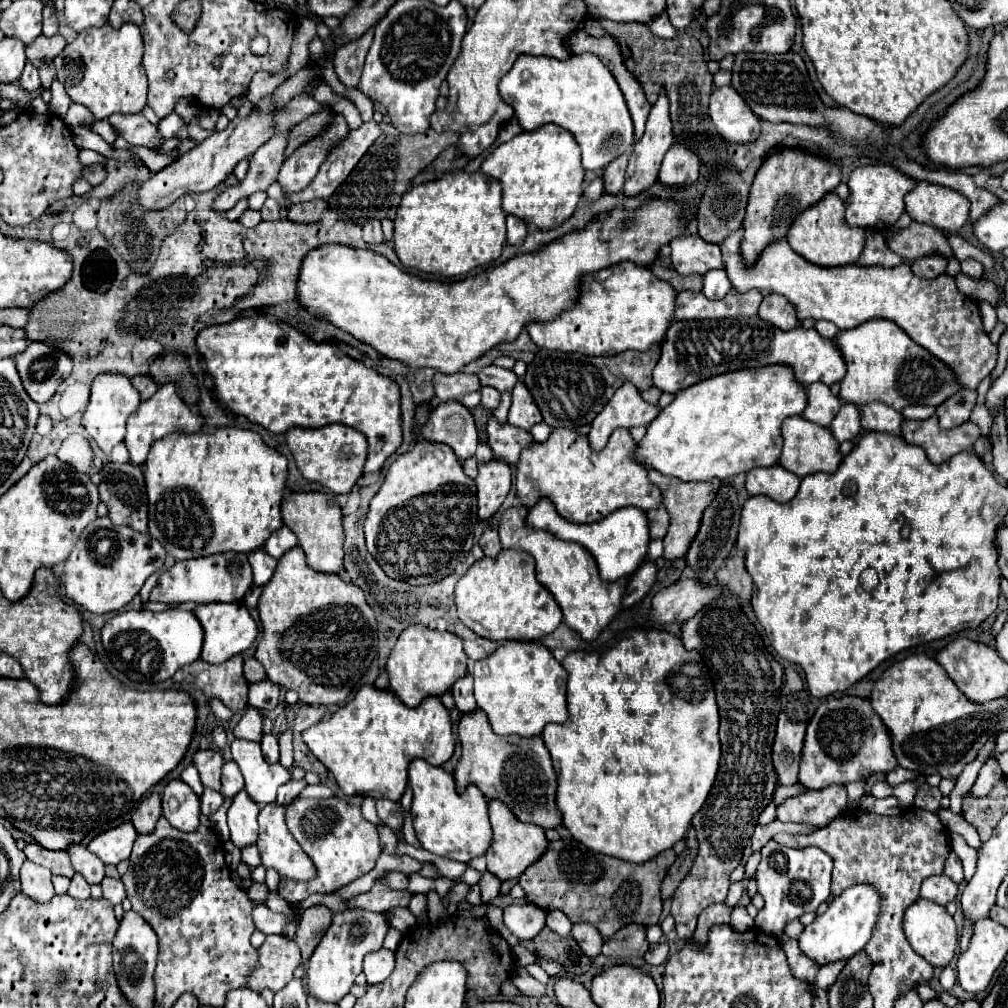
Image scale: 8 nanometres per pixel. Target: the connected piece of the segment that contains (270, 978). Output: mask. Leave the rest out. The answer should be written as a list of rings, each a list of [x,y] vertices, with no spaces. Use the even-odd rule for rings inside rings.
[[[267,936],[257,954],[257,966],[249,974],[249,988],[255,992],[265,988],[279,992],[293,980],[293,970],[301,964],[299,948],[287,936]]]

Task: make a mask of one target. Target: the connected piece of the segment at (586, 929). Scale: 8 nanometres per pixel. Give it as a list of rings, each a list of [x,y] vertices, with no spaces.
[[[575,924],[571,936],[575,938],[575,942],[581,946],[581,950],[583,950],[589,958],[595,958],[595,956],[601,952],[603,938],[601,938],[601,934],[599,934],[593,926]]]

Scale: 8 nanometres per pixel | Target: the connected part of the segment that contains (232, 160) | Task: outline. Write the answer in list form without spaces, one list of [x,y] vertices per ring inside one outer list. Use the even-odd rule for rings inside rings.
[[[267,98],[259,102],[259,114],[251,112],[247,120],[235,118],[233,122],[229,122],[227,130],[213,132],[211,138],[203,140],[195,150],[187,152],[177,162],[153,174],[139,188],[139,204],[143,204],[145,210],[163,210],[183,194],[205,192],[205,190],[215,188],[221,180],[225,180],[227,174],[233,172],[235,164],[241,158],[253,154],[261,144],[265,144],[271,138],[271,122],[273,122],[273,112],[271,112],[271,100]]]

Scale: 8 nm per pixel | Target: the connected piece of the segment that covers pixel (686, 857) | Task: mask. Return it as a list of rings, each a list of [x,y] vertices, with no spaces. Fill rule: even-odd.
[[[693,828],[689,830],[685,842],[687,842],[687,848],[677,856],[677,860],[673,862],[673,866],[671,866],[669,872],[667,872],[667,878],[663,880],[663,886],[661,886],[661,896],[663,896],[663,900],[673,896],[673,892],[677,890],[677,886],[681,884],[681,880],[683,880],[683,878],[687,876],[687,872],[691,870],[693,860],[695,860],[695,856],[697,856],[699,844],[697,844],[695,830],[693,830]]]

